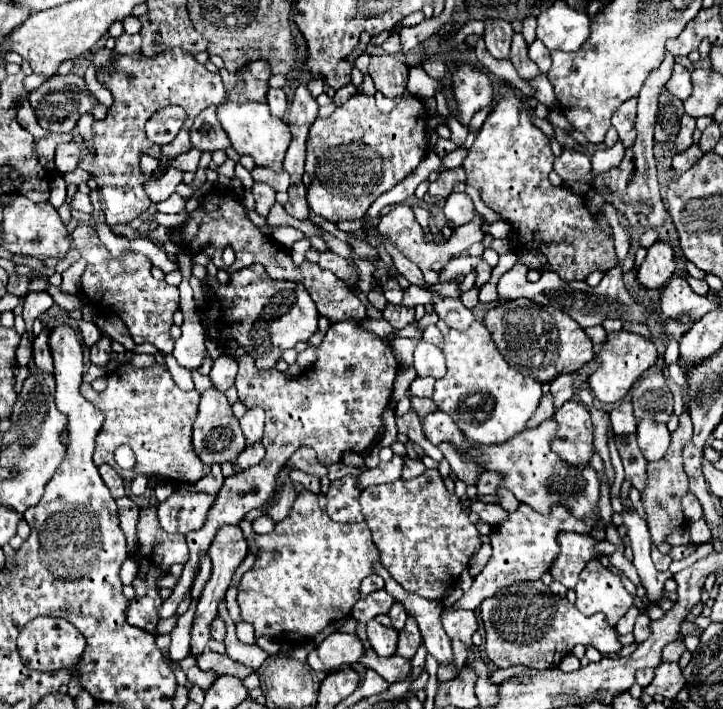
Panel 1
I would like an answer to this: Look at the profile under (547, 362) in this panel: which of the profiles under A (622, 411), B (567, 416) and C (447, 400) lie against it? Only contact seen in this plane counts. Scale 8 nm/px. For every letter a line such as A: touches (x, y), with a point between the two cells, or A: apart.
A: apart
B: apart
C: touches (503, 355)

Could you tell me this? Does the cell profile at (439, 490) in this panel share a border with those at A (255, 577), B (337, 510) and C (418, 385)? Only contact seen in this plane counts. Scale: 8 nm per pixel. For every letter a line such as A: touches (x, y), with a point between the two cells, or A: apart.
A: touches (371, 538)
B: touches (360, 505)
C: apart

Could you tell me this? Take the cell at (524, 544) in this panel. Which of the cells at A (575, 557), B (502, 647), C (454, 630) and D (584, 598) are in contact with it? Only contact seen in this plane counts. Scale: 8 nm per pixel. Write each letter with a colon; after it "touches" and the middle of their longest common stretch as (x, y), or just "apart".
A: touches (559, 545)
B: touches (507, 587)
C: touches (463, 608)
D: apart

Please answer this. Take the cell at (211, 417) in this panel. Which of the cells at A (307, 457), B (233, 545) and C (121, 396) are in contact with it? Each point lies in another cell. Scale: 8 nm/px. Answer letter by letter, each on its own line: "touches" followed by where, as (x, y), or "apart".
A: apart
B: apart
C: touches (192, 436)

